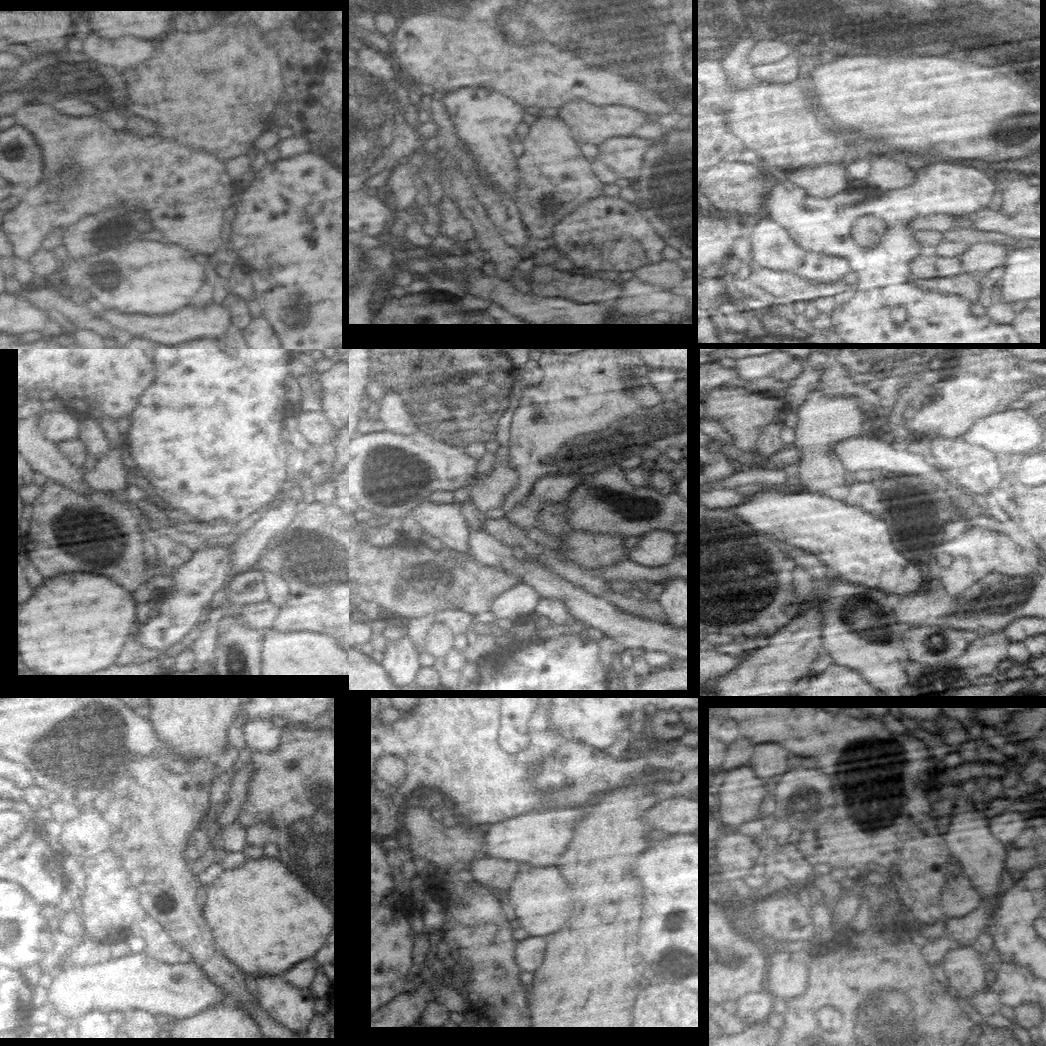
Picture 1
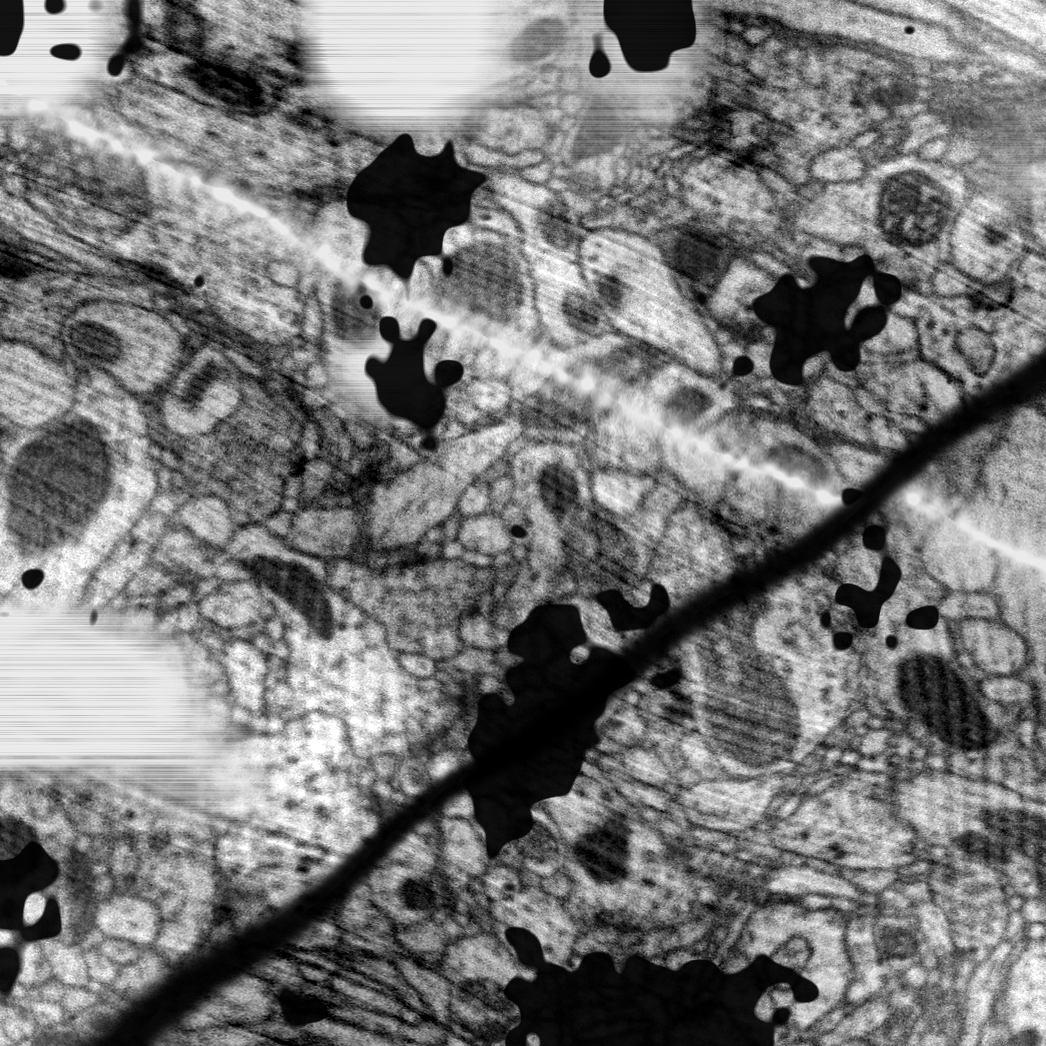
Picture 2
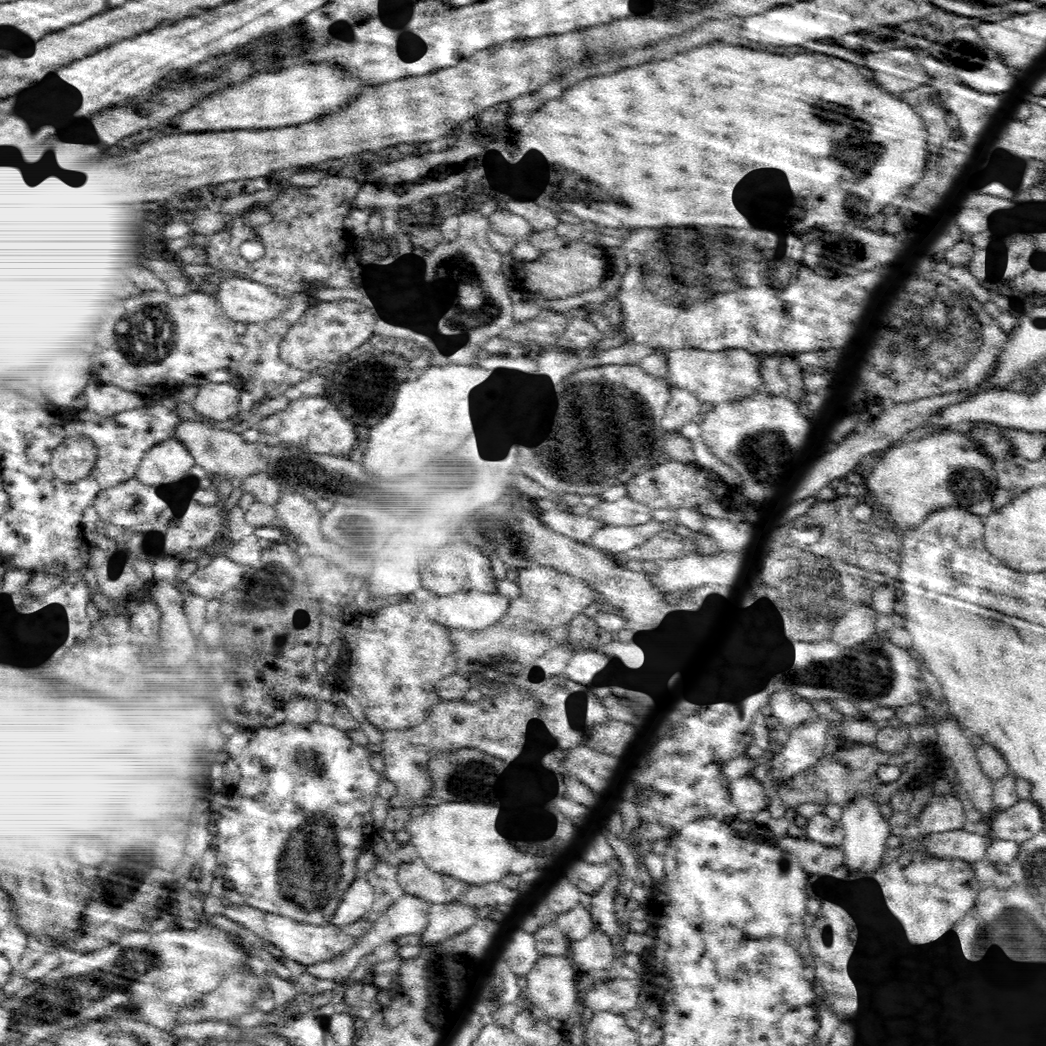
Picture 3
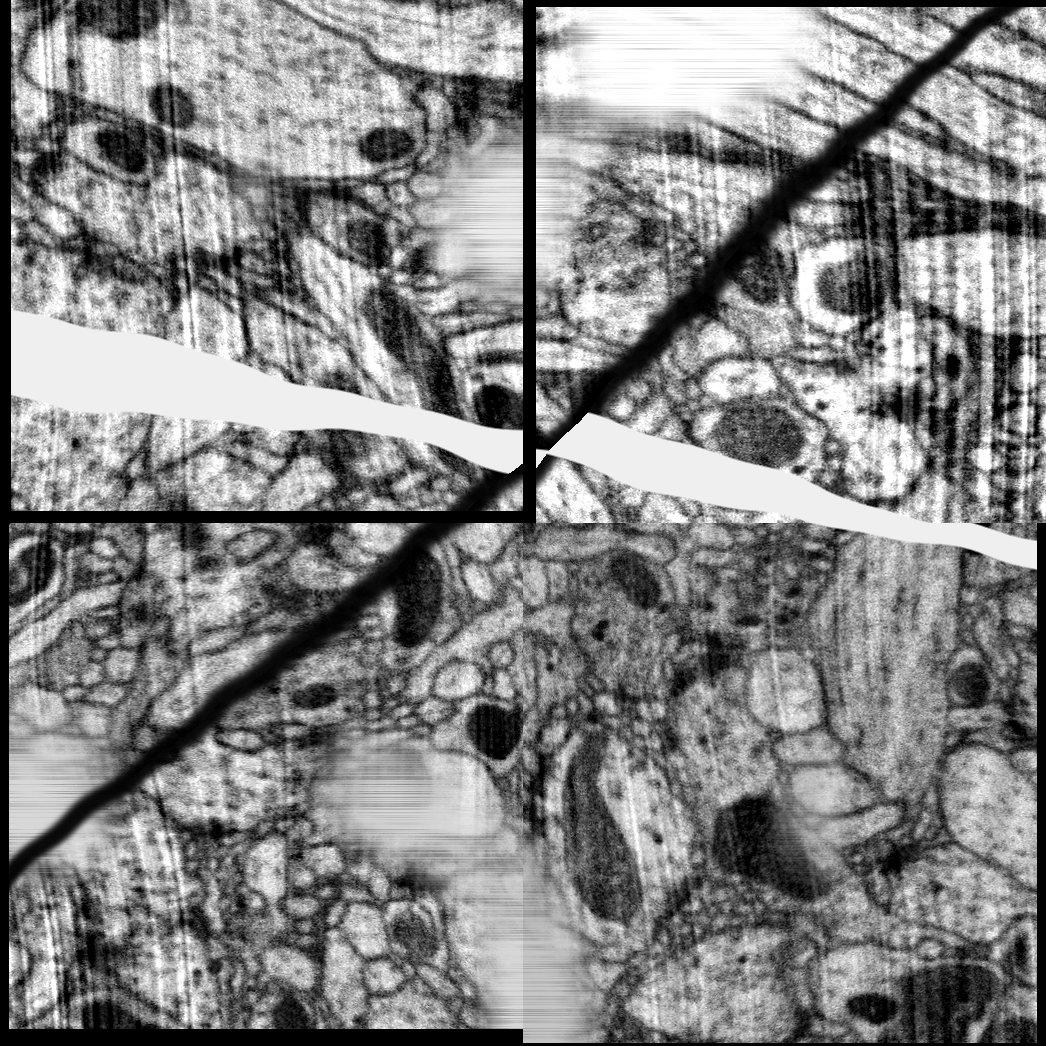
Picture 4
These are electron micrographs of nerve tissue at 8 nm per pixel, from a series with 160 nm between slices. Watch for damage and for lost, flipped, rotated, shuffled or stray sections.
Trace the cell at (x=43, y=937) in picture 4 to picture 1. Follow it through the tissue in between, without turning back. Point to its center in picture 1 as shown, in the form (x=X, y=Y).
(x=99, y=370)

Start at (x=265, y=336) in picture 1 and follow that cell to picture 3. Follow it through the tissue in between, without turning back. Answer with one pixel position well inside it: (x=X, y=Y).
(x=356, y=903)

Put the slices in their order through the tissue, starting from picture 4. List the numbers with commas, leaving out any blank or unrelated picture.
4, 2, 3, 1

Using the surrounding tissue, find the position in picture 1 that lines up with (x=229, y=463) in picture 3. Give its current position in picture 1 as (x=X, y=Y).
(x=708, y=238)

